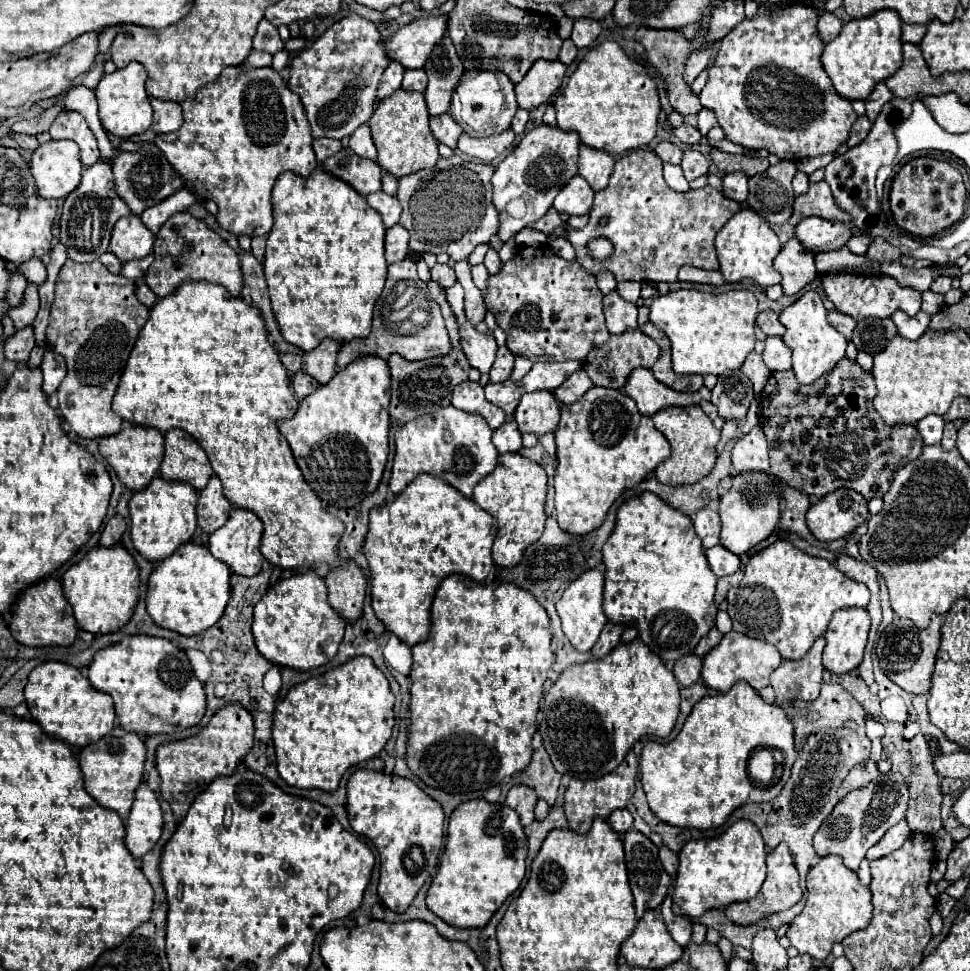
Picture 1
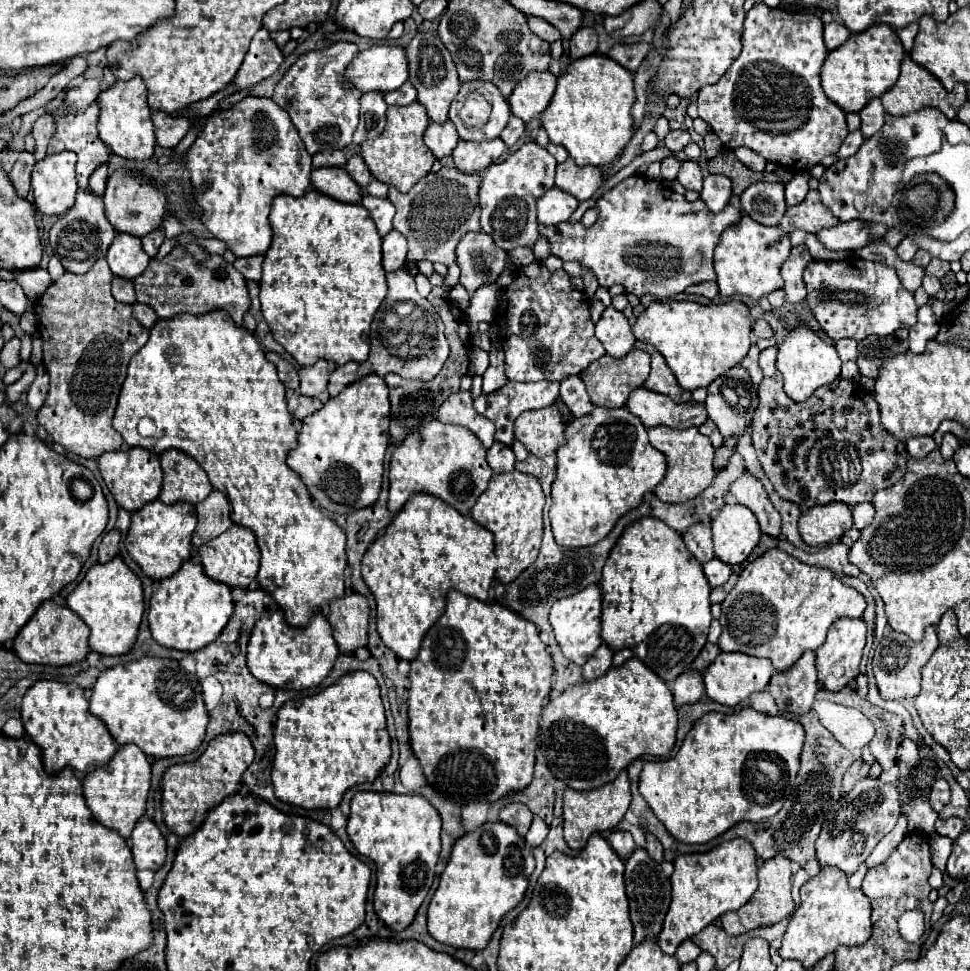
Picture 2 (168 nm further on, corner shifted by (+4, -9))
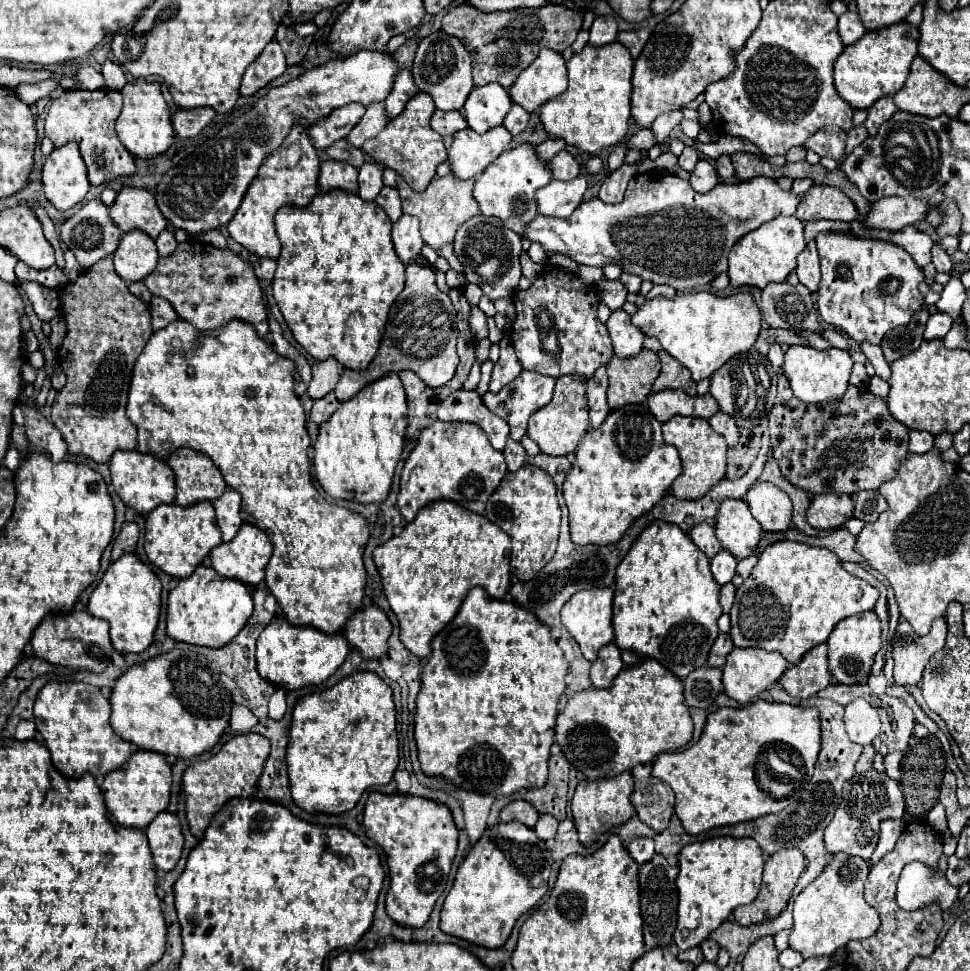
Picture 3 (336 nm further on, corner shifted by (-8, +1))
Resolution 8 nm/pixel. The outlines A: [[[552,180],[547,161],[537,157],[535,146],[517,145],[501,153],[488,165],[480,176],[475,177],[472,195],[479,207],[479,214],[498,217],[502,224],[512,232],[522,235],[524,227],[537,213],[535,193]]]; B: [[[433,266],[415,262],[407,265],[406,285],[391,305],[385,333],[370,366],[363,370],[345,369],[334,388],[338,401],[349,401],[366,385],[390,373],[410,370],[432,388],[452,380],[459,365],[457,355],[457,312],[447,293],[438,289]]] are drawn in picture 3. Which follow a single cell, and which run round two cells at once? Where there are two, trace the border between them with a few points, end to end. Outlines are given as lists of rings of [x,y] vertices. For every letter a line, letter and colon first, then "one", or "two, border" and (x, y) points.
A: one
B: one

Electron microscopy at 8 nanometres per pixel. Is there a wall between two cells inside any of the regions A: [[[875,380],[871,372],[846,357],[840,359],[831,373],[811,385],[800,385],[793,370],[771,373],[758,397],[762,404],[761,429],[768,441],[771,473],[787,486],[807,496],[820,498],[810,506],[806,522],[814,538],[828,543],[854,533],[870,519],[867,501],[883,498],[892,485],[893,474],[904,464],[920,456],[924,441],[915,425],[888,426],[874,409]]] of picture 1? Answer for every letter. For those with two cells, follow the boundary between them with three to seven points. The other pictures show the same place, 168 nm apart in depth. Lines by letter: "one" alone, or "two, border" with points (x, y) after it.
A: two, border (820, 498), (831, 491), (844, 487), (853, 489), (867, 500)

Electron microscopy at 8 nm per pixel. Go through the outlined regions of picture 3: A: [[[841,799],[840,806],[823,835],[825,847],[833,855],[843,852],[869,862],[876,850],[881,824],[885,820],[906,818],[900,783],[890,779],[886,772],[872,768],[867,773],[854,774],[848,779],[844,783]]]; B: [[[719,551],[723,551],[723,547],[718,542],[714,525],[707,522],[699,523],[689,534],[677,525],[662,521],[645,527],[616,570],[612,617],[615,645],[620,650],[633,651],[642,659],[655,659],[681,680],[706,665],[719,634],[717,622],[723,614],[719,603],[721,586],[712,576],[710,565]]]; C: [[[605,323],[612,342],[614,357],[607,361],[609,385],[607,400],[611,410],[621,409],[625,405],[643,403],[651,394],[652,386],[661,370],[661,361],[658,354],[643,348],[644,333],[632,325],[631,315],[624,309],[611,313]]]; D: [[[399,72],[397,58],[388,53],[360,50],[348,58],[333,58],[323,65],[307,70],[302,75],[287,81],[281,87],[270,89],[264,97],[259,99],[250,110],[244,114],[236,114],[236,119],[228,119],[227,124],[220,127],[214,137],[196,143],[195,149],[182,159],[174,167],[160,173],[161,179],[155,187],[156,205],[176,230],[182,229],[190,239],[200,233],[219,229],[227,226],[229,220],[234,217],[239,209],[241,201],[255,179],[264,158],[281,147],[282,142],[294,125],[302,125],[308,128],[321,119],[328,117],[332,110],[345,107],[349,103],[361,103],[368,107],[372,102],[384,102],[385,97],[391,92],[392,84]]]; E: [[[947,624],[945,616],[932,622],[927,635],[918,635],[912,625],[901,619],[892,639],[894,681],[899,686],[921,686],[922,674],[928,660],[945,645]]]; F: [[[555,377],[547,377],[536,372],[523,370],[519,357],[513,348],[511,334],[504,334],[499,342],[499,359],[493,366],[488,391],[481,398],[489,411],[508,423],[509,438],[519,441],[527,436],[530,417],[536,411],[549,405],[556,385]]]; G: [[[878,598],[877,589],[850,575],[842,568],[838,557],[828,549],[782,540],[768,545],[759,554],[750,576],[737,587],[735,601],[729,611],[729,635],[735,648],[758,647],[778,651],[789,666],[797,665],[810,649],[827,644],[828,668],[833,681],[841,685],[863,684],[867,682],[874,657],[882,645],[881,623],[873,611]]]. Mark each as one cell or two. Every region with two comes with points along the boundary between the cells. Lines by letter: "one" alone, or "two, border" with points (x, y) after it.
A: one
B: two, border (689, 534), (688, 536), (691, 541), (709, 560)
C: two, border (642, 347), (632, 356), (626, 358), (615, 356)
D: one
E: one
F: two, border (523, 370), (496, 392), (488, 391)
G: two, border (872, 611), (864, 610), (846, 616), (829, 633), (826, 639), (827, 643)

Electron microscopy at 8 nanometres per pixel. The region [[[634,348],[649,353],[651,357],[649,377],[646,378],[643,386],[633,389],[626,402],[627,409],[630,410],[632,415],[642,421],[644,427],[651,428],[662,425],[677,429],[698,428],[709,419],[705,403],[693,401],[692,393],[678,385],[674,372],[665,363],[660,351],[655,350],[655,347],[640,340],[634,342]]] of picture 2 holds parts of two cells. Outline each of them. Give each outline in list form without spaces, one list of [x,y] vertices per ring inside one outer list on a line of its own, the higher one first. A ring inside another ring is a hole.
[[[640,340],[634,342],[634,348],[649,353],[651,357],[650,375],[646,378],[645,383],[643,383],[643,387],[654,393],[665,395],[675,403],[686,403],[692,400],[692,393],[678,385],[674,372],[665,363],[660,351],[655,350],[655,347]]]
[[[643,386],[633,389],[626,407],[647,428],[659,425],[677,429],[698,428],[709,419],[705,403],[693,400],[675,403],[669,397]]]

